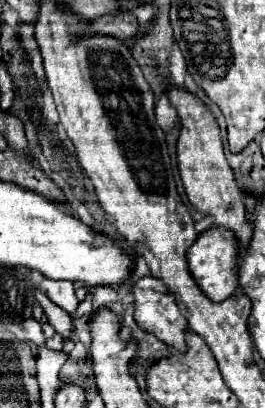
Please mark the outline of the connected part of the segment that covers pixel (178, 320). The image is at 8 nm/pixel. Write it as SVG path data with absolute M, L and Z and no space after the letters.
M146 275L146 277L140 277L134 285L132 285L132 293L134 293L134 319L138 323L140 329L144 329L146 333L152 333L156 335L160 341L164 341L166 345L178 349L178 351L184 351L186 349L186 341L184 341L184 331L188 327L188 321L186 317L180 313L176 301L174 301L174 295L166 291L166 287Z

